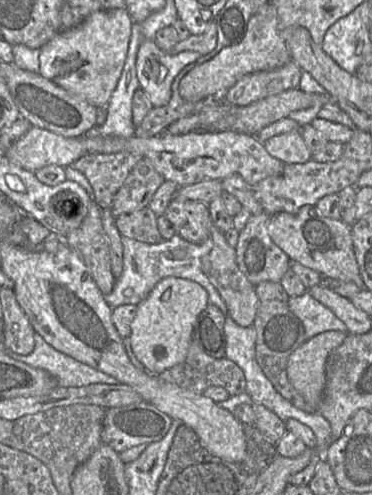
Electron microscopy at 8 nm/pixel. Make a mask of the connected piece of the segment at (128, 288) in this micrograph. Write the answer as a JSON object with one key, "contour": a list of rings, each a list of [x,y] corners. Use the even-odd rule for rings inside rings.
{"contour":[[[176,233],[171,239],[158,244],[147,244],[123,236],[121,240],[123,245],[123,271],[121,276],[115,281],[112,291],[104,296],[105,301],[110,307],[116,308],[125,304],[138,305],[148,296],[160,280],[165,277],[174,276],[200,284],[208,292],[209,302],[217,306],[224,315],[227,314],[225,302],[201,268],[202,258],[213,248],[211,236],[208,236],[200,244],[190,243]],[[177,249],[184,249],[187,252],[186,257],[183,259],[174,259],[174,251]]]}

